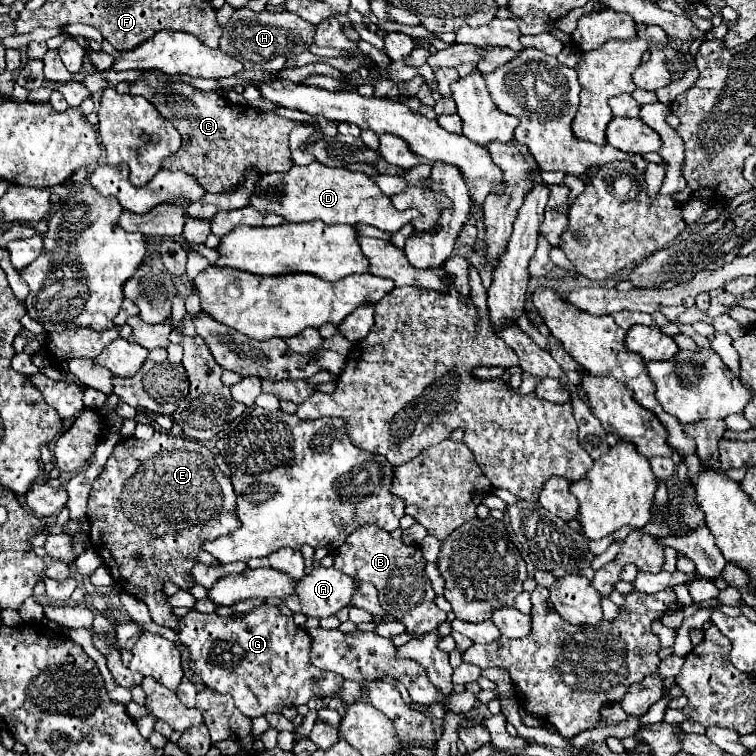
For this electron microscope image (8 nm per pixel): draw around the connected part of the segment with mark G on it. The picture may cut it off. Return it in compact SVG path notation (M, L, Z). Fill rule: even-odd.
M260 605L248 611L242 619L232 617L220 617L216 613L200 613L190 611L180 619L178 627L180 643L190 651L190 669L200 677L200 681L218 691L218 693L230 693L236 701L236 707L242 715L254 719L262 717L266 713L278 713L282 707L290 705L304 705L312 695L318 699L329 700L336 696L343 682L343 677L331 671L322 671L317 667L308 665L308 633L292 623L292 617L286 617L280 613L274 605ZM312 679L318 679L318 685L312 685Z

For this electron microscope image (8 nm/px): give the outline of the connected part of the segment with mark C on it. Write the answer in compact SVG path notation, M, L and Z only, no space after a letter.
M158 69L144 71L142 77L130 81L130 95L148 99L182 135L182 147L172 157L164 159L164 169L186 171L196 177L200 185L206 185L208 193L236 189L244 179L246 169L256 169L260 173L286 173L294 167L288 137L296 121L284 119L276 113L258 111L250 105L236 109L236 103L230 103L216 91L200 91L186 81L172 81Z

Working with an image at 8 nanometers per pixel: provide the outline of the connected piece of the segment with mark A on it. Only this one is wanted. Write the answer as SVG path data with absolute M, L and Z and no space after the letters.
M314 567L308 575L304 575L302 579L296 581L296 597L302 605L302 615L306 617L316 617L316 619L322 619L322 617L330 617L334 615L338 609L342 607L348 607L350 605L350 597L356 593L356 581L344 573L340 573L338 569L334 567Z

